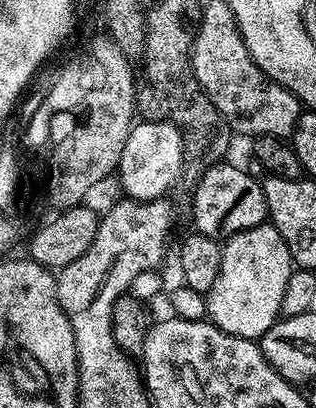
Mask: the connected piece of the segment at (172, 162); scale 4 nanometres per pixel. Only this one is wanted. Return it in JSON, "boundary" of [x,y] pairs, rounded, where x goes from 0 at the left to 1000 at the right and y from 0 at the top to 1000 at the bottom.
{"boundary":[[[440,297],[421,309],[380,382],[370,441],[405,490],[472,495],[513,490],[551,451],[560,453],[576,419],[576,328],[554,304],[519,297]]]}

